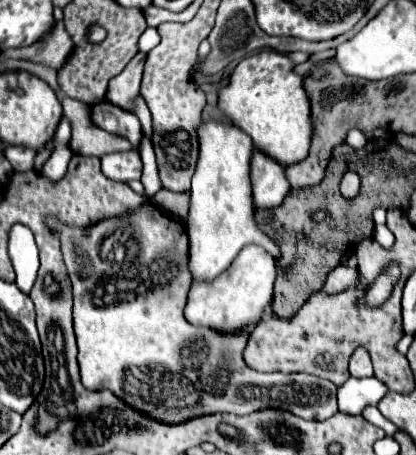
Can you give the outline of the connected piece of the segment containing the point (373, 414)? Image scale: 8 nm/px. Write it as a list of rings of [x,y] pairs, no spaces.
[[[367,406],[365,410],[363,410],[363,416],[371,422],[371,424],[375,424],[375,426],[379,426],[379,428],[383,428],[383,430],[387,430],[387,432],[391,432],[393,430],[393,424],[377,410],[377,406]]]

